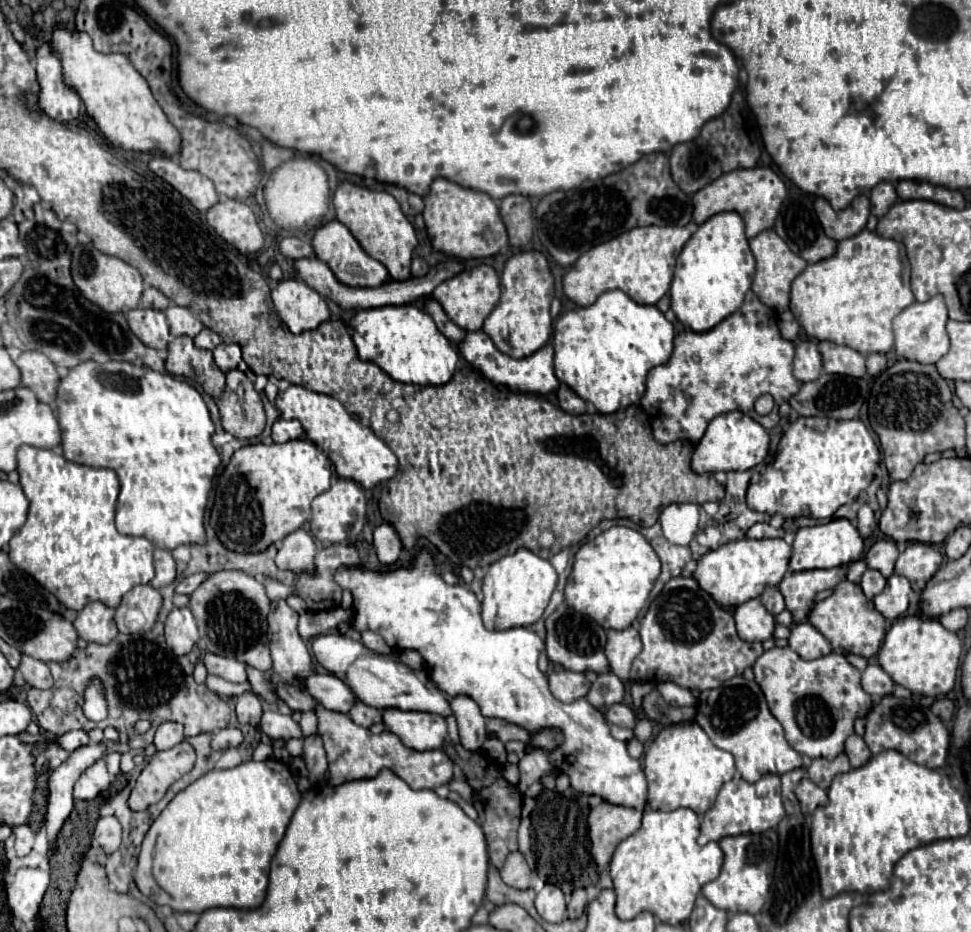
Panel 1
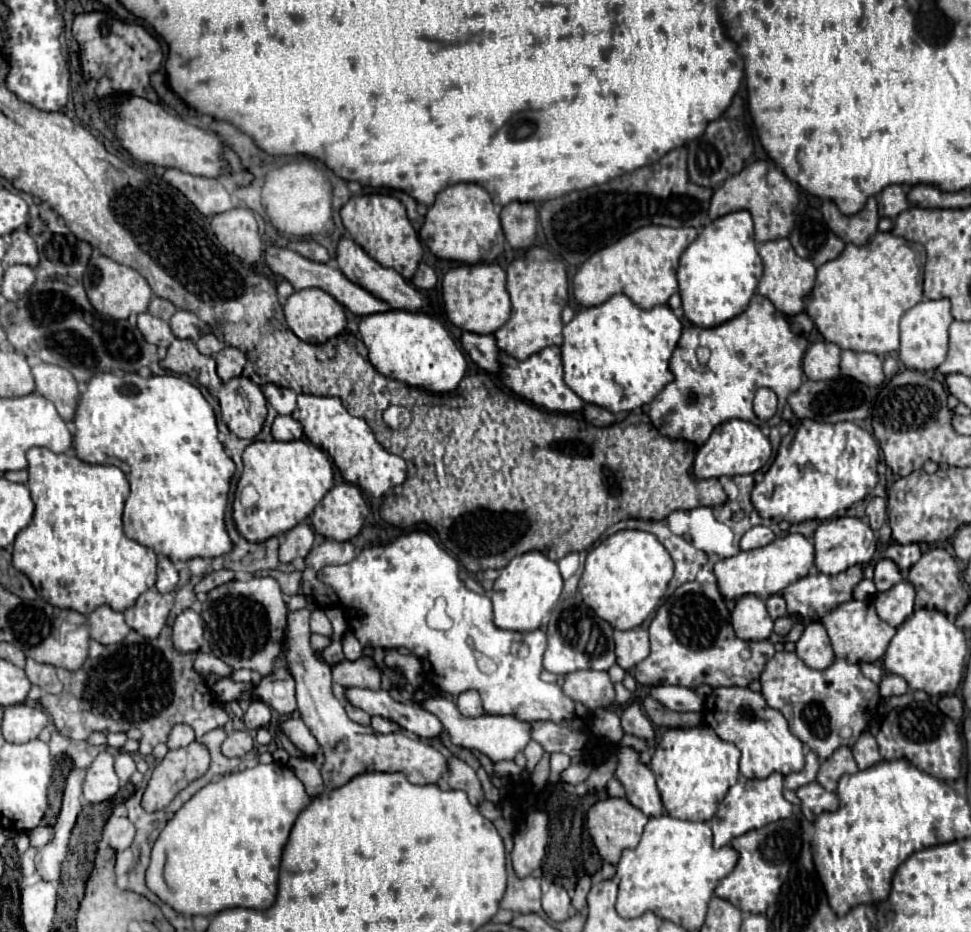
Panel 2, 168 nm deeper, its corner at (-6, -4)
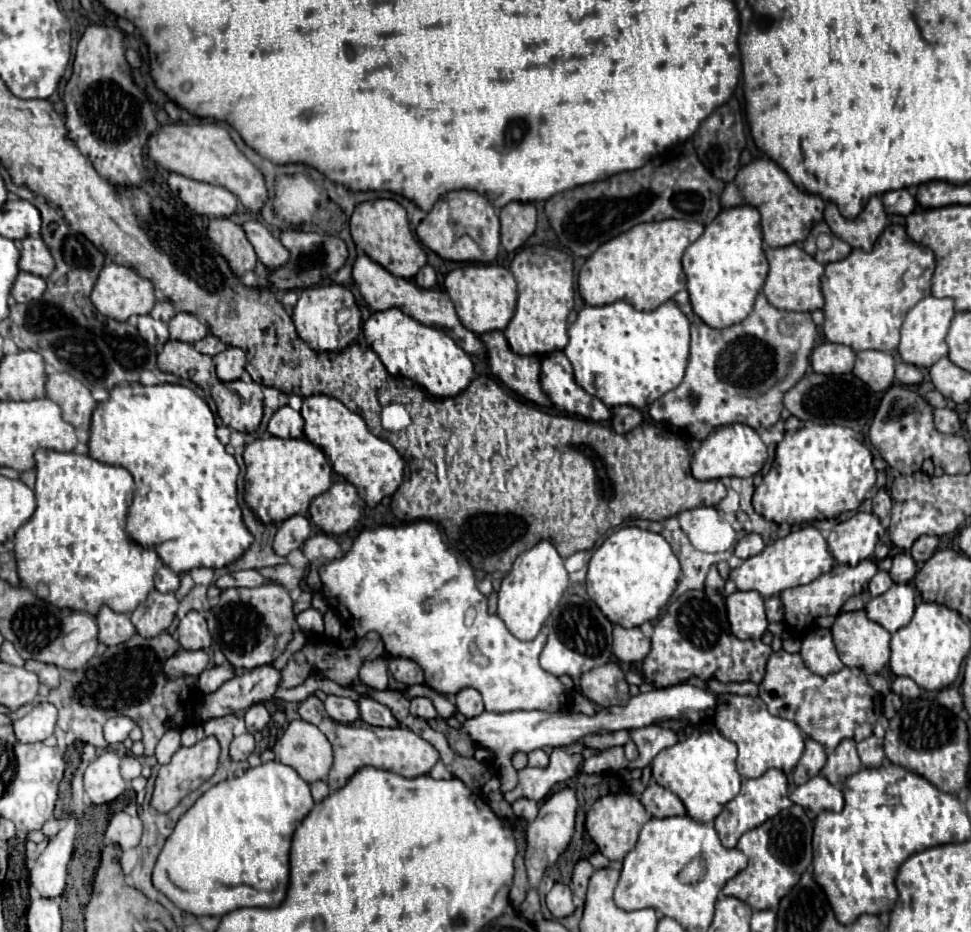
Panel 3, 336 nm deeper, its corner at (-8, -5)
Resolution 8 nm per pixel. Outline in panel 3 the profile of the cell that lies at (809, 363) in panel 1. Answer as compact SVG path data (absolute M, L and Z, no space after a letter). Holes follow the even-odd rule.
M822 343L812 351L812 369L820 375L842 375L850 373L854 367L854 351L846 345Z

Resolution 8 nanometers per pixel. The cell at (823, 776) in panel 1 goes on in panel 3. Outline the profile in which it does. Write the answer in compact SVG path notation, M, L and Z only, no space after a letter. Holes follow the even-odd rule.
M844 739L834 751L828 753L828 761L820 775L824 775L834 787L842 787L842 783L860 769L862 763L856 755L856 743L852 739Z

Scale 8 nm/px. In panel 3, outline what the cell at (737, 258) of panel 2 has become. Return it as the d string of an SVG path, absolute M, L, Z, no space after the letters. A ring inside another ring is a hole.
M740 205L722 209L704 233L684 251L682 267L686 273L690 303L694 313L706 325L724 329L748 317L768 275L768 263L762 247L758 211L750 205Z

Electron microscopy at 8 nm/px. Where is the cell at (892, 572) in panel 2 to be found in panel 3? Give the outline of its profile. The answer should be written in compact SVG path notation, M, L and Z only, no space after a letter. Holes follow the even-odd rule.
M898 553L892 559L892 569L890 569L890 577L894 583L910 583L916 575L918 567L914 563L914 559L906 553Z

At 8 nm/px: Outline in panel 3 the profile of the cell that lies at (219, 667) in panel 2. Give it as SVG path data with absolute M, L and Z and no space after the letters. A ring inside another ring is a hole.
M180 649L174 657L168 659L164 671L168 679L178 679L182 675L200 675L208 667L210 659L204 651L184 651Z

